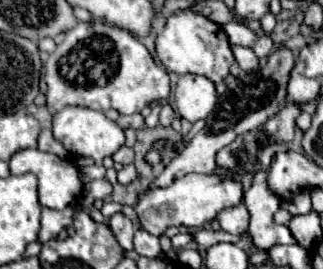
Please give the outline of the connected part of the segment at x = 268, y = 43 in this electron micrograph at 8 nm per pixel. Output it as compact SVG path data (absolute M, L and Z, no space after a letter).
M262 36L262 38L258 38L258 42L254 44L254 52L256 52L256 56L258 58L264 58L264 56L268 56L270 52L272 52L272 40L270 40L270 36Z

